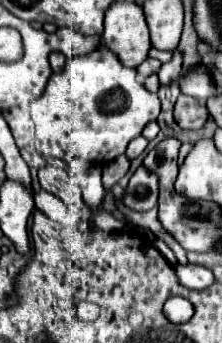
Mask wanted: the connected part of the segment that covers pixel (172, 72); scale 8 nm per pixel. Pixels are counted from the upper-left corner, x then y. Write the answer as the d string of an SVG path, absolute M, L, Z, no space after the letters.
M175 50L173 60L167 62L167 64L163 64L161 70L159 70L159 82L161 82L161 86L167 86L167 84L175 82L177 76L179 76L179 72L181 72L181 56L179 56L179 52Z

